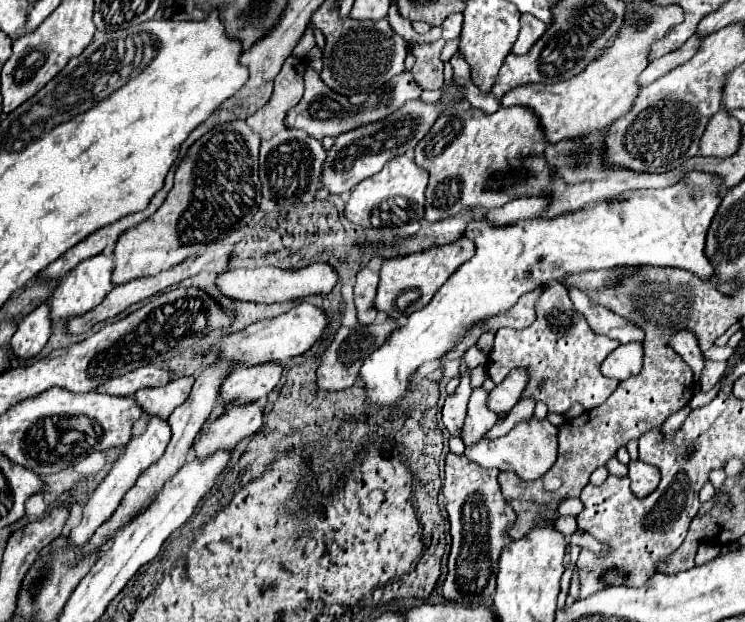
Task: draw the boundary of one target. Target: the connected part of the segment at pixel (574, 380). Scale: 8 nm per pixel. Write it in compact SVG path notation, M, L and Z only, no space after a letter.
M554 281L546 283L546 291L538 299L536 321L530 327L504 327L496 333L496 341L486 365L488 375L496 385L502 383L512 369L526 369L528 387L522 399L532 397L536 403L546 403L550 413L564 415L574 403L580 403L584 409L594 409L602 405L608 399L608 395L616 389L618 381L606 379L600 373L600 363L618 345L618 341L612 341L604 335L596 335L586 323L584 315L576 311L568 295L568 289Z

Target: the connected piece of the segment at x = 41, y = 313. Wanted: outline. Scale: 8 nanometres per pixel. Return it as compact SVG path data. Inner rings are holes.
M42 303L30 315L26 315L12 337L12 349L20 361L36 355L42 351L46 341L52 335L52 321L50 321L50 305Z

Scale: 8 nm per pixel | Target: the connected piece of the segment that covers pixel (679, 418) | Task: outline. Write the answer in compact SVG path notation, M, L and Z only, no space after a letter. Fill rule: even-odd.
M686 405L684 409L680 409L680 411L676 411L674 415L670 415L670 417L662 423L662 435L674 435L674 431L678 431L678 427L682 427L682 423L684 423L684 419L688 417L690 411L692 411L692 409Z

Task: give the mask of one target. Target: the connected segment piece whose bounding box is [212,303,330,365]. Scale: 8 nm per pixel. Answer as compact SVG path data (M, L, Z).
M300 303L298 307L290 309L288 313L282 313L274 319L262 319L262 321L246 327L244 331L226 335L212 351L224 355L226 359L234 359L234 361L248 363L248 365L258 365L258 363L266 363L266 361L284 363L292 357L308 353L314 347L314 343L320 341L328 323L330 323L330 319L324 309L320 309L312 303Z

